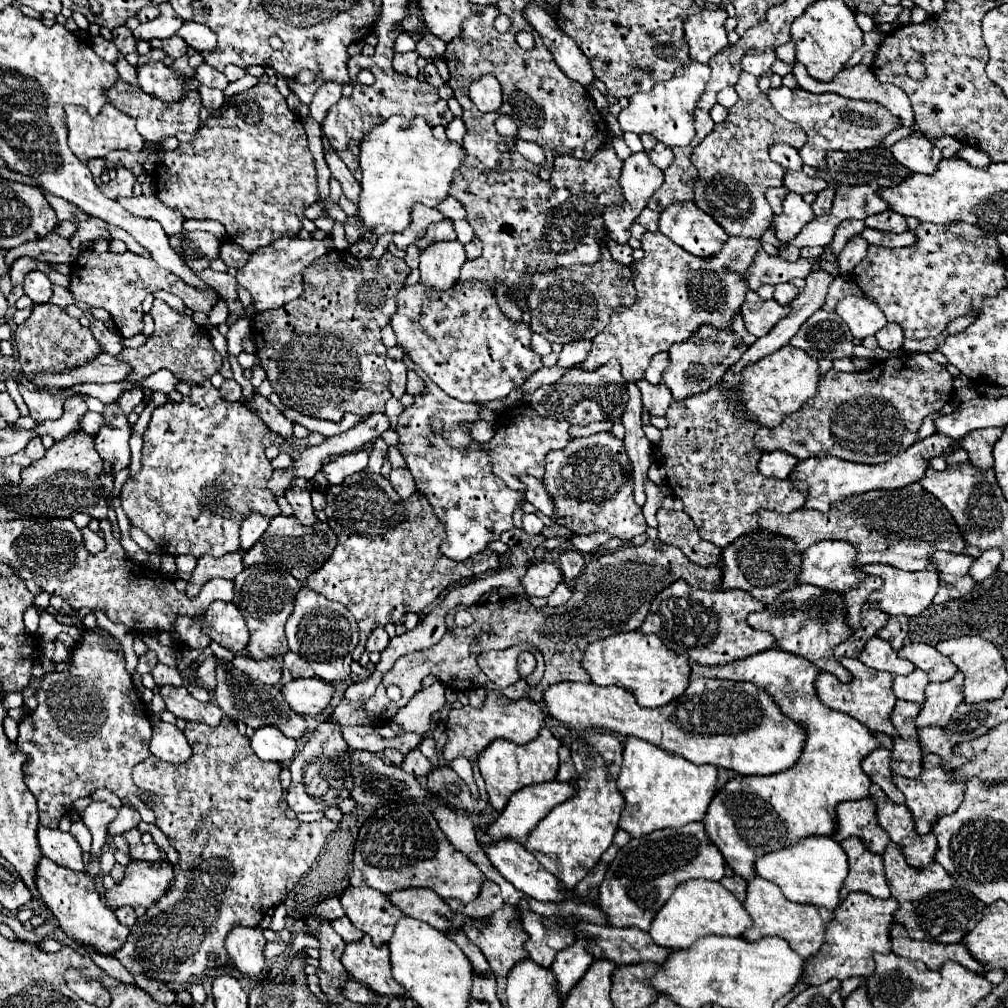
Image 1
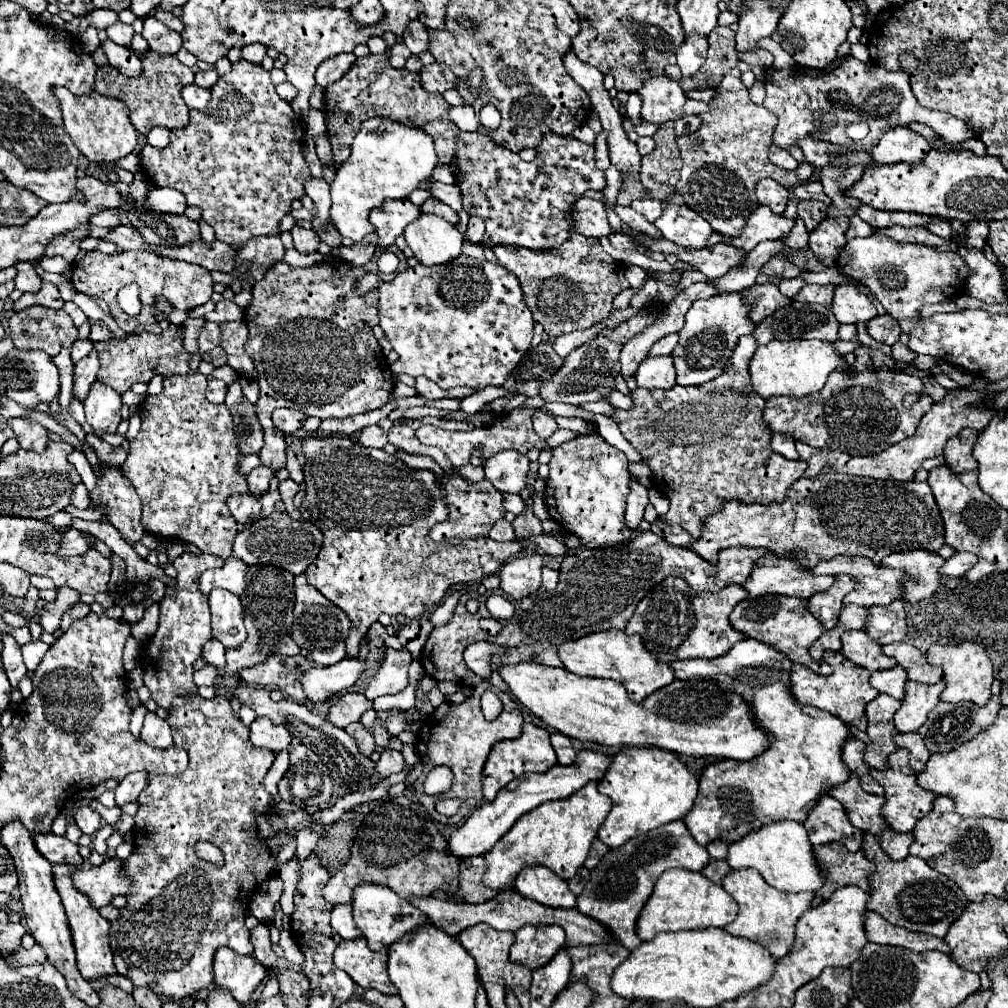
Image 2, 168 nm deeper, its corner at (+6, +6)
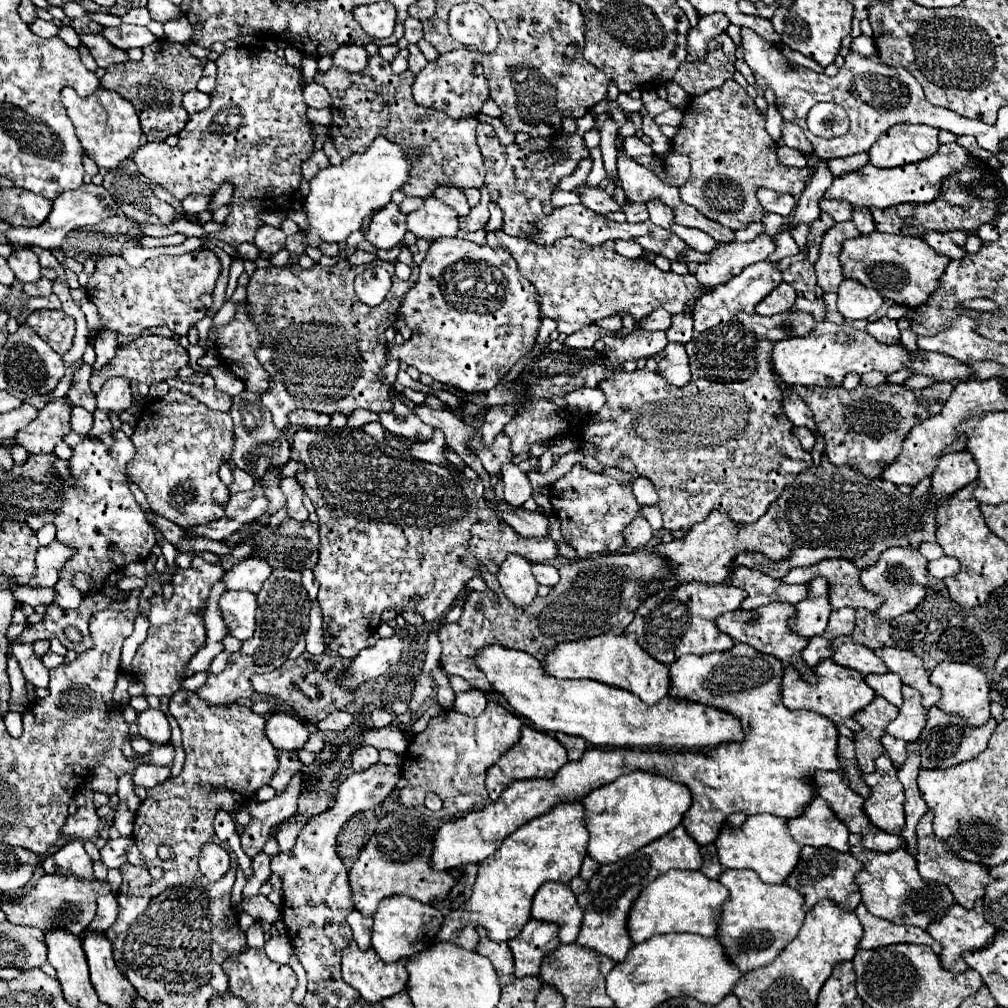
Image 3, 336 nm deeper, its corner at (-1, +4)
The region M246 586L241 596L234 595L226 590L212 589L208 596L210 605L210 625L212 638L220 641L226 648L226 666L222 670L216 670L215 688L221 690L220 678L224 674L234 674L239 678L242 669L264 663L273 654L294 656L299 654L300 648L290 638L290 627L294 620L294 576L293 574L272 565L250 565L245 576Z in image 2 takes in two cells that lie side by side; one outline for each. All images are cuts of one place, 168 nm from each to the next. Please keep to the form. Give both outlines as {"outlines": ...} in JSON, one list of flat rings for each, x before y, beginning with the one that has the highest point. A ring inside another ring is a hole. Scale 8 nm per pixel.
{"outlines":[[[250,565,245,576,246,586,240,596,243,607,244,625,247,638,237,648,226,648,226,666,216,670,215,688,221,690,220,678,224,674,234,674,239,678,242,669,264,663,273,654,294,656,300,648,290,638,290,627,294,620,294,576,272,565]],[[212,589,208,596,212,638,225,648,237,648,247,638,240,596,226,590]]]}

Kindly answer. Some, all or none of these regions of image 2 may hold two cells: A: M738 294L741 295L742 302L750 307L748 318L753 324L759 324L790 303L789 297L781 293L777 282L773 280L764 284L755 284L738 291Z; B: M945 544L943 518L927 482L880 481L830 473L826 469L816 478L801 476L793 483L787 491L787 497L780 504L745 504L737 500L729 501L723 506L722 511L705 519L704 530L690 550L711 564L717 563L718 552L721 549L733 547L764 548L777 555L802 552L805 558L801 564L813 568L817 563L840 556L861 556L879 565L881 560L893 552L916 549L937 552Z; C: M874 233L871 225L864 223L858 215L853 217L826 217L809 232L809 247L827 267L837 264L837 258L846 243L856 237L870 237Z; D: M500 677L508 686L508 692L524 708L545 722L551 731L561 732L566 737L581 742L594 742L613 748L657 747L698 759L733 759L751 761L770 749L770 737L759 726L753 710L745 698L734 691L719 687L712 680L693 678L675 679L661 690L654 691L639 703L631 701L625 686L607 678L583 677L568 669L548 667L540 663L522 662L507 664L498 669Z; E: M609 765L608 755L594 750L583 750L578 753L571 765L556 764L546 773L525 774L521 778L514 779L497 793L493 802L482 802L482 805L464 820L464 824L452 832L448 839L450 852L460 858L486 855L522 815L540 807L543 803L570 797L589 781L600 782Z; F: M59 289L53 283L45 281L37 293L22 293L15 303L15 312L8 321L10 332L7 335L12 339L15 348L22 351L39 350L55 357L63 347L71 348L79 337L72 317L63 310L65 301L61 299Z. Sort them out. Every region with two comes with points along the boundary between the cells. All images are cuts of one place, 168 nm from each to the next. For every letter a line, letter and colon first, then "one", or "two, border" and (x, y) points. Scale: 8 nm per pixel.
A: one
B: one
C: two, border (850, 217), (844, 232), (844, 237), (848, 241)
D: one
E: one
F: two, border (62, 308), (55, 309), (42, 305), (33, 305), (26, 306), (19, 311)

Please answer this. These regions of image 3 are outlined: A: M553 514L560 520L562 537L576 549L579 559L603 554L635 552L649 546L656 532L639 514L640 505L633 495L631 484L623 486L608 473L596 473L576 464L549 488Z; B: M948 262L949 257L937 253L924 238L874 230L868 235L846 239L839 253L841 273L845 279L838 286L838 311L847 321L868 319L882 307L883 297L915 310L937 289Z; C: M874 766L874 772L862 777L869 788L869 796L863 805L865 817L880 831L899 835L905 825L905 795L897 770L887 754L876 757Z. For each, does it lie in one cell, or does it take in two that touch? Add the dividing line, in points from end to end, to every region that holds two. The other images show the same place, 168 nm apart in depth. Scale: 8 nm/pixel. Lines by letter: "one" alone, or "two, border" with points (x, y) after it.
A: two, border (639, 515), (622, 531), (622, 550)
B: two, border (845, 278), (854, 278), (865, 286), (874, 288), (882, 297)
C: one

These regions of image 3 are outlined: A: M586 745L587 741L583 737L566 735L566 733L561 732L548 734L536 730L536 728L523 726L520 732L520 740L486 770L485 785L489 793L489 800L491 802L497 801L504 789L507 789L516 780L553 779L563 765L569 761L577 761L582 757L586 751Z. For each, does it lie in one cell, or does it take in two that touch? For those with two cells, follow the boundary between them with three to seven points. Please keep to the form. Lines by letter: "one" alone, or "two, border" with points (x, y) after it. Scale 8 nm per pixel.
A: two, border (553, 734), (564, 747), (569, 760)

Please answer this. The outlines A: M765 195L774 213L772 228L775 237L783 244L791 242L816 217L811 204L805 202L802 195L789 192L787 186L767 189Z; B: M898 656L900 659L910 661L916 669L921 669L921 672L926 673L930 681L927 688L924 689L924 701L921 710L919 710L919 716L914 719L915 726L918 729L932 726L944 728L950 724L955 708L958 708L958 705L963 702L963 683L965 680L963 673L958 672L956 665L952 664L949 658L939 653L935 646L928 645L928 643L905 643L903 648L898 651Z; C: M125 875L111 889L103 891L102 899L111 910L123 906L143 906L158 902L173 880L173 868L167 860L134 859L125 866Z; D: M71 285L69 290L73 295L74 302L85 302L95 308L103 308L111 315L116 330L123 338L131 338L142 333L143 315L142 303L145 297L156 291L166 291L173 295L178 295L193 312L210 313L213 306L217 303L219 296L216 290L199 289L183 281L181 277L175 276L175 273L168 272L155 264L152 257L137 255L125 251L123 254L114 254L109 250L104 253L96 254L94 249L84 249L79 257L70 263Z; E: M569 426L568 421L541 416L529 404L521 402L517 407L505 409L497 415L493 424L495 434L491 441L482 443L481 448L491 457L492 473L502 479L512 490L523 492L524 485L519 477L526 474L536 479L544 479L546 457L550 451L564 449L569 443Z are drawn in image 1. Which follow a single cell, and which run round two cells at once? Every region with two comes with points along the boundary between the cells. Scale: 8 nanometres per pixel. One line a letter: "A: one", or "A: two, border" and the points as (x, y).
A: two, border (789, 192), (783, 198), (782, 209), (774, 214)
B: two, border (957, 672), (946, 680), (930, 682)
C: one
D: one
E: one

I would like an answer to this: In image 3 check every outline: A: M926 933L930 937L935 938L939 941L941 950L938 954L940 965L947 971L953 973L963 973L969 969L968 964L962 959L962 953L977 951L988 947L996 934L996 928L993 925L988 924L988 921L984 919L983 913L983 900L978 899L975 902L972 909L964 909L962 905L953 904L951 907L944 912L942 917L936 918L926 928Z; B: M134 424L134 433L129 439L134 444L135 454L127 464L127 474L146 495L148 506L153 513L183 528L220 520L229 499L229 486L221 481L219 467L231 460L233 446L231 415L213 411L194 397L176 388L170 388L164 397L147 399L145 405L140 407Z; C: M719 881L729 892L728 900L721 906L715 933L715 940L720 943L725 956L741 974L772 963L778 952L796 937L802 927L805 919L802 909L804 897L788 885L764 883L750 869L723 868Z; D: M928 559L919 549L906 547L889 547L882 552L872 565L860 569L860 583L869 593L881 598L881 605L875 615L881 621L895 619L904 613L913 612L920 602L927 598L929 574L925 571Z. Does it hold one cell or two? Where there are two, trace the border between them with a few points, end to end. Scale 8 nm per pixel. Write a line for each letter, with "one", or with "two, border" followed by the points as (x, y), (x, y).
A: one
B: one
C: one
D: one

